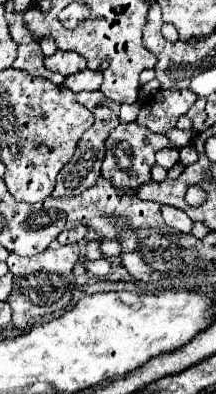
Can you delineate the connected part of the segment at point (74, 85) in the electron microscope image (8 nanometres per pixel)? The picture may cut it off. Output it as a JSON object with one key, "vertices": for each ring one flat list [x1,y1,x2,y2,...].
{"vertices":[[83,69,79,73,73,73,65,79,65,87,71,89,73,93,79,93,79,91,99,91,103,83,103,69]]}

